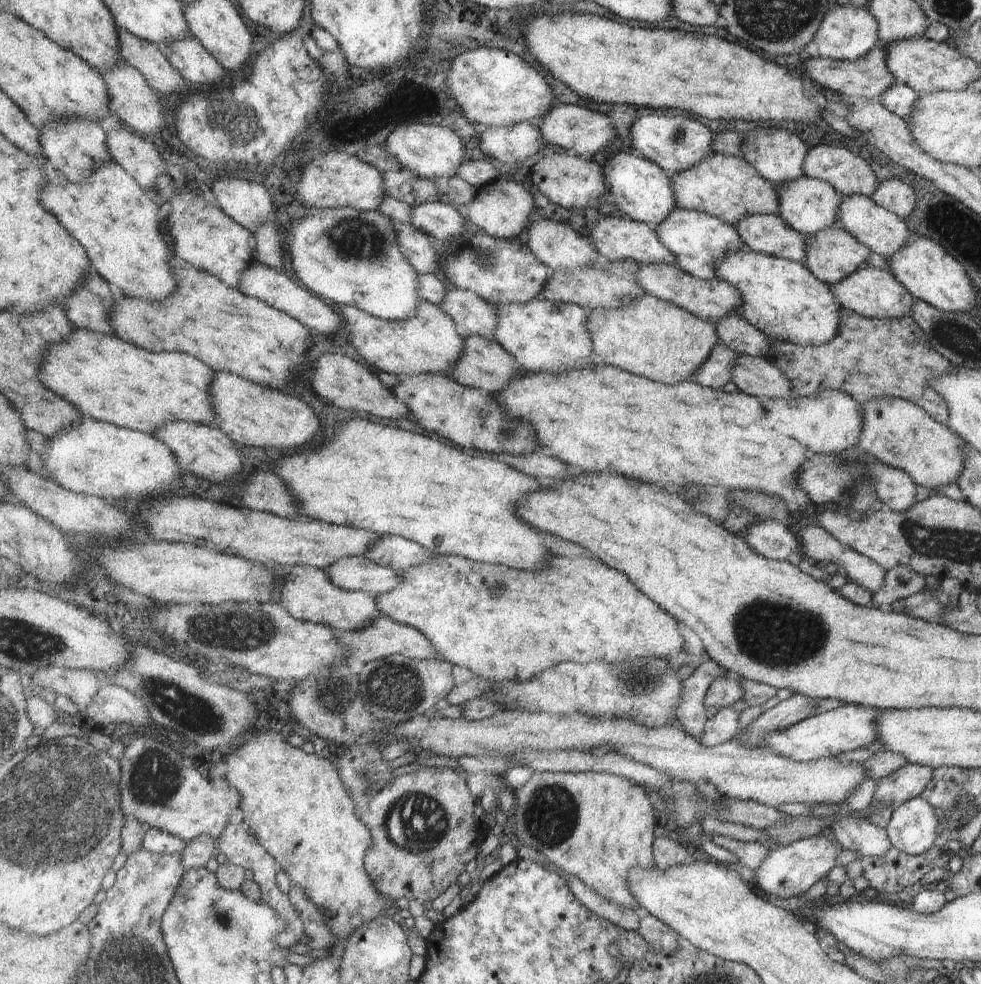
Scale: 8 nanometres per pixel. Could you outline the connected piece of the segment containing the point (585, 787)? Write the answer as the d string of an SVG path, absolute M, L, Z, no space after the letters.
M545 771L542 773L535 772L522 787L513 792L516 798L514 800L513 809L509 814L510 823L521 845L529 845L537 852L542 853L560 872L567 871L568 873L578 876L588 887L593 888L593 890L597 891L597 894L600 894L603 898L617 903L618 905L623 905L637 912L641 912L643 916L643 908L630 890L630 872L635 867L650 869L651 866L655 865L654 842L656 837L653 832L655 832L655 828L657 828L657 812L655 806L653 806L653 802L651 802L651 797L641 785L636 785L633 781L629 782L629 779L611 773L598 773L595 771L559 771L554 773Z

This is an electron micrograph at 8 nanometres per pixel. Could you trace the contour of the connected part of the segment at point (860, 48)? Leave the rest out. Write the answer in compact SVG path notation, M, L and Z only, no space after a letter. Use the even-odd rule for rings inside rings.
M835 5L823 15L812 41L815 43L819 57L852 61L862 57L870 48L873 48L875 43L879 42L877 31L877 23L865 7Z

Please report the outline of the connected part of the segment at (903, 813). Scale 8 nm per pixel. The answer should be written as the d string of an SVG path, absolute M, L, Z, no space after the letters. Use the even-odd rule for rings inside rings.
M918 796L895 807L884 827L890 846L908 855L918 855L933 847L935 838L940 834L940 823L933 816L932 809Z

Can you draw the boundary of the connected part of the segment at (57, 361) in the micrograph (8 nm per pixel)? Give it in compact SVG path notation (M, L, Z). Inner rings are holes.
M75 327L68 339L46 350L41 378L48 389L97 420L147 434L169 421L213 426L217 421L210 386L218 376L189 354L149 352L115 335Z

